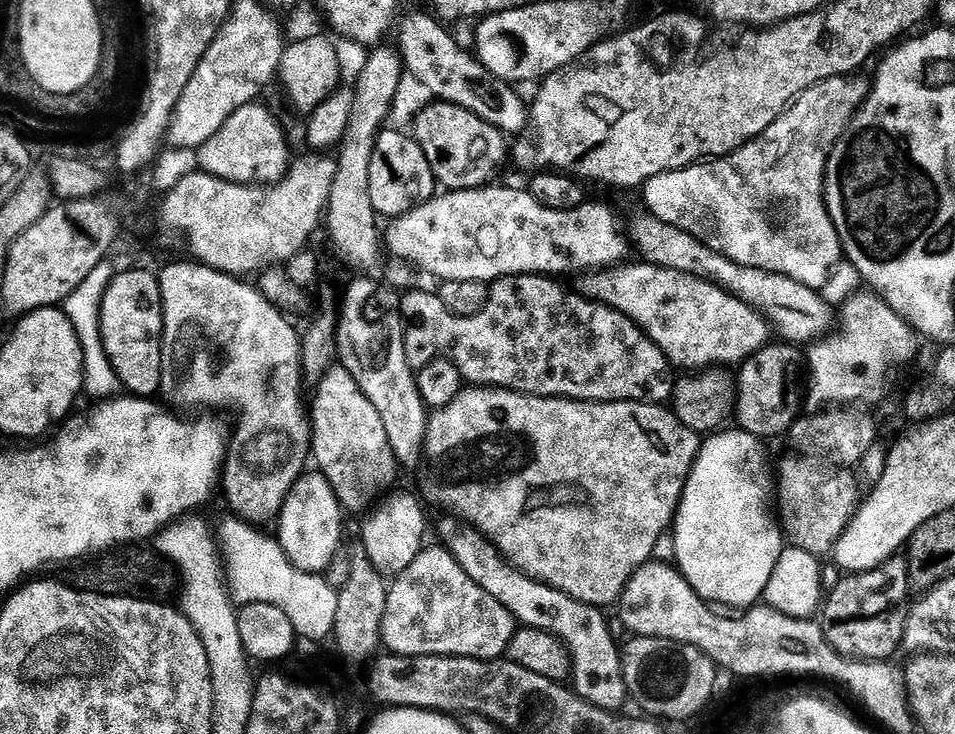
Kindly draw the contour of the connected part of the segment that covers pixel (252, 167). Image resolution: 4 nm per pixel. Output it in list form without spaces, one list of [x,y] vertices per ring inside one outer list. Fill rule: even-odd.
[[[255,102],[236,110],[226,119],[225,125],[198,149],[199,171],[245,186],[279,184],[288,175],[288,140],[275,118],[261,104]]]

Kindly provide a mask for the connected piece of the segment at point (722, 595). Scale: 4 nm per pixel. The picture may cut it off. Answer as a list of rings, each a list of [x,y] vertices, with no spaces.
[[[717,431],[701,443],[692,472],[684,483],[684,493],[674,521],[677,546],[674,564],[701,600],[717,600],[720,604],[744,610],[763,597],[779,563],[779,556],[786,547],[786,537],[774,519],[773,509],[772,512],[768,509],[768,495],[774,492],[774,468],[768,465],[768,456],[760,449],[763,448],[761,441],[749,432],[728,431]]]

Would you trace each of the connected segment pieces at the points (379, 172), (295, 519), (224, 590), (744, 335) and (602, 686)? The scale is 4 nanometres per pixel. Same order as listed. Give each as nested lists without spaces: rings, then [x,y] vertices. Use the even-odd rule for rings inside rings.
[[[381,131],[370,161],[370,195],[376,213],[387,218],[406,215],[431,200],[437,192],[436,175],[430,170],[430,162],[426,162],[426,154],[422,154],[415,135]]]
[[[318,470],[305,471],[285,498],[278,517],[278,539],[292,565],[304,572],[327,573],[340,548],[344,519],[346,516],[341,509],[340,499],[334,494],[326,477]]]
[[[188,516],[170,524],[155,537],[154,548],[163,559],[173,565],[179,566],[180,564],[186,566],[190,563],[198,564],[202,567],[200,576],[185,584],[178,608],[199,634],[203,655],[206,656],[210,652],[243,652],[245,650],[241,646],[241,635],[238,634],[238,610],[230,594],[230,589],[228,589],[226,565],[223,561],[223,555],[218,551],[218,544],[213,527],[211,530],[209,524],[204,519],[198,517],[199,516]]]
[[[625,262],[607,270],[596,270],[585,275],[578,288],[579,295],[605,304],[607,308],[618,310],[626,318],[632,320],[654,343],[662,354],[666,354],[673,369],[684,370],[724,370],[733,364],[739,366],[752,355],[770,343],[770,325],[761,313],[738,296],[732,296],[724,288],[711,284],[697,276],[691,276],[678,270],[659,268],[656,264]]]
[[[454,518],[447,519],[440,524],[443,547],[452,553],[470,579],[482,586],[486,594],[502,602],[502,606],[506,606],[506,610],[510,610],[523,627],[556,636],[568,647],[572,659],[570,680],[574,691],[582,699],[601,706],[614,706],[610,704],[620,704],[624,699],[629,699],[630,689],[624,678],[624,665],[621,664],[622,652],[618,644],[616,648],[616,640],[604,616],[606,614],[601,609],[536,583],[524,572],[513,568],[475,527]]]

